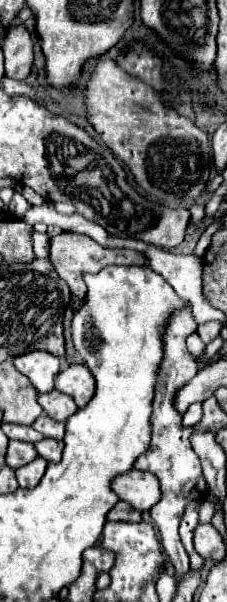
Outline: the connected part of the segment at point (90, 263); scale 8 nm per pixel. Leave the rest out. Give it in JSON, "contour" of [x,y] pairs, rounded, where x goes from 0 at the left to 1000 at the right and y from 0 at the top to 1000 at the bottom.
{"contour":[[[273,387],[273,390],[220,397],[220,437],[238,440],[256,460],[300,470],[317,490],[335,490],[344,497],[370,497],[379,477],[370,477],[370,467],[361,467],[361,453],[423,453],[467,440],[564,440],[564,437],[634,440],[643,427],[608,417],[581,417],[581,414],[467,414],[379,390]]]}

